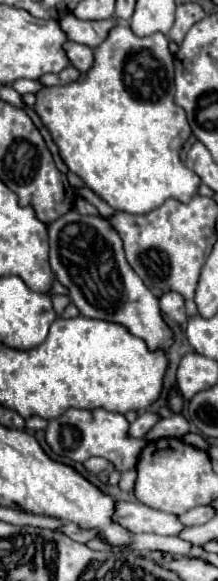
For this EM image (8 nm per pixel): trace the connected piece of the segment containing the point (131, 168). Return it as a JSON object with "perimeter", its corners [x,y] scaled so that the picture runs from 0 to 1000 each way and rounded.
{"perimeter":[[[528,43],[491,67],[427,84],[427,115],[372,126],[335,143],[170,157],[151,188],[234,229],[234,239],[271,253],[271,270],[317,294],[362,301],[381,315],[518,360],[656,370],[720,360],[766,343],[858,349],[922,315],[922,308],[821,274],[821,260],[867,239],[876,222],[849,191],[794,174],[794,157],[794,95],[766,64],[748,57],[628,64],[601,46]]]}

